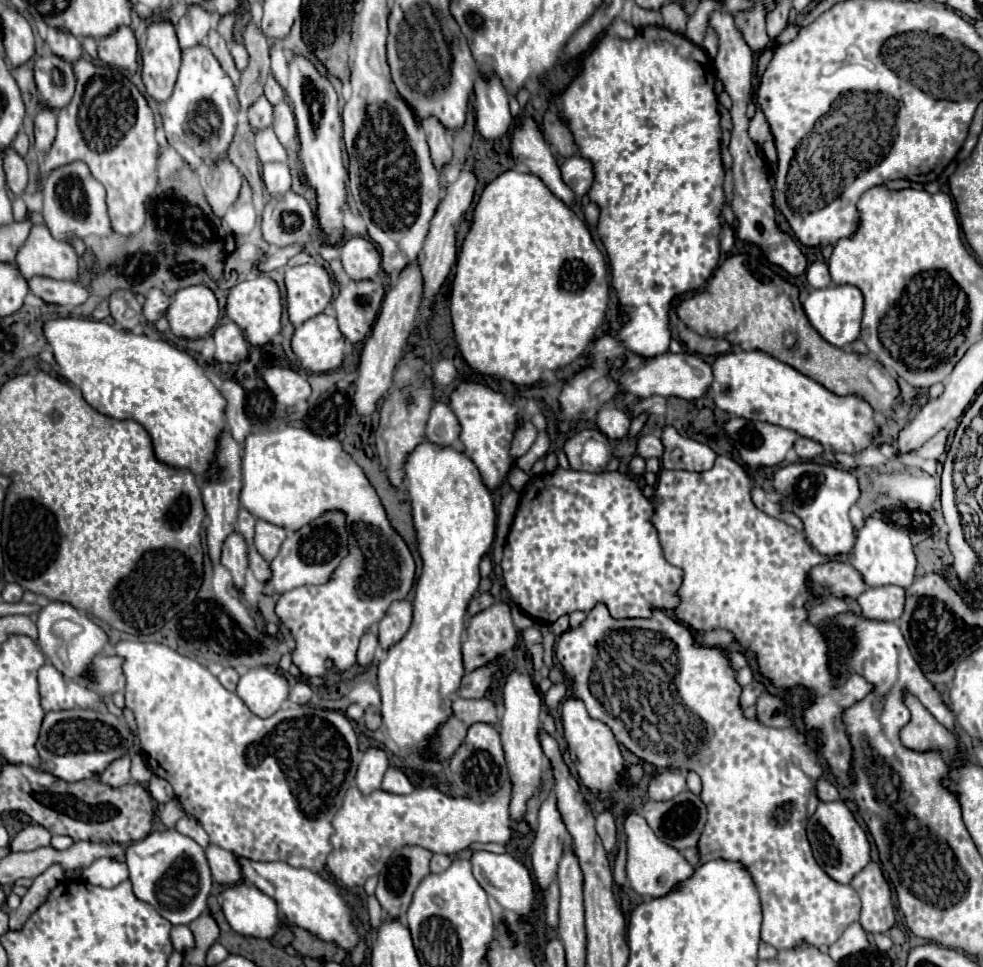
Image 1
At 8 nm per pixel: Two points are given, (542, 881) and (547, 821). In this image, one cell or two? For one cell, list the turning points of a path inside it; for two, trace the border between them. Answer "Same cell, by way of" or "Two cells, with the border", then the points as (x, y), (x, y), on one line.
Same cell, by way of (541, 865)

